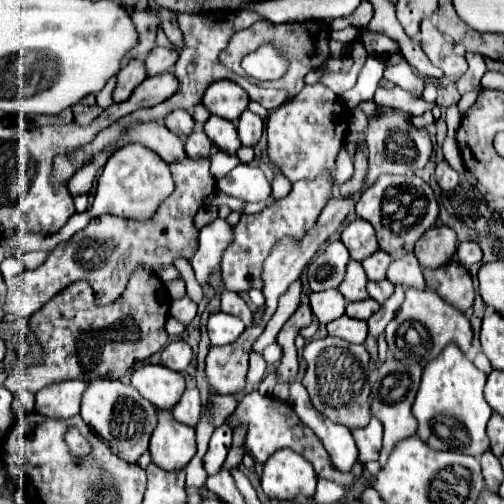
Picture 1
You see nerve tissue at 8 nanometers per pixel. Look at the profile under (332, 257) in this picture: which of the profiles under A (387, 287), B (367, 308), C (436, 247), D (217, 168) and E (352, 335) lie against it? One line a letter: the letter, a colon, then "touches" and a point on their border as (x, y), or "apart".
A: apart
B: apart
C: apart
D: apart
E: apart

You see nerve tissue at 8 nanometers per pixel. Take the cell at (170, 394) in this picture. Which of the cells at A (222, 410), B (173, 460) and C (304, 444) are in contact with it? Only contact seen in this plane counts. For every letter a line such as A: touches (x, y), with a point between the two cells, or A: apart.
A: apart
B: touches (164, 411)
C: apart

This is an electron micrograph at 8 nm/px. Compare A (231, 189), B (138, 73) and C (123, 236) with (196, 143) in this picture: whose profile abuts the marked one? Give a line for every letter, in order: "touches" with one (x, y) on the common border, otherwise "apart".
A: apart
B: apart
C: touches (197, 159)

